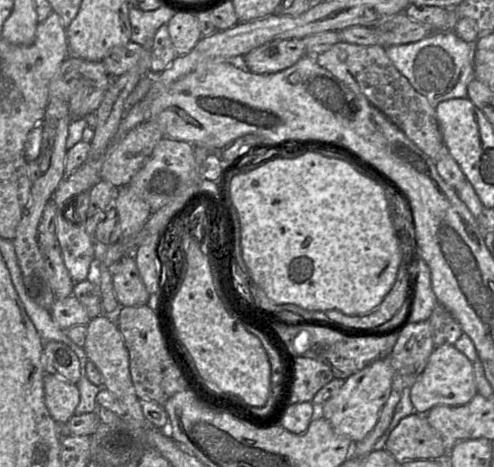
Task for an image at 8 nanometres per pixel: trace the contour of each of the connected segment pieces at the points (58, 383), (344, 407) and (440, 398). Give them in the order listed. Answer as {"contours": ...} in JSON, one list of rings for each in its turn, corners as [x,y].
{"contours":[[[[47,373],[44,376],[44,397],[53,420],[65,424],[80,402],[80,391],[76,384]]],[[[389,356],[372,362],[362,370],[348,377],[339,391],[322,404],[323,418],[328,420],[333,430],[339,434],[348,437],[354,443],[363,440],[376,426],[380,417],[381,410],[391,393],[393,378],[393,369],[390,364]]],[[[443,344],[433,350],[424,371],[410,388],[410,398],[418,414],[426,414],[437,405],[465,405],[476,394],[473,363],[451,344]]]]}

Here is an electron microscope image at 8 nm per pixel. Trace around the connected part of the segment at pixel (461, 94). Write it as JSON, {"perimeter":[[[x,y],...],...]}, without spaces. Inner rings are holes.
{"perimeter":[[[454,31],[432,33],[414,43],[384,48],[393,65],[427,99],[431,107],[436,108],[445,100],[467,98],[467,86],[475,79],[475,44],[463,41]]]}

